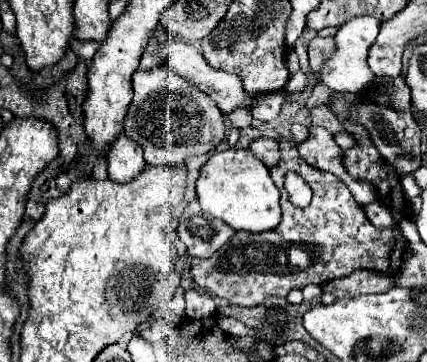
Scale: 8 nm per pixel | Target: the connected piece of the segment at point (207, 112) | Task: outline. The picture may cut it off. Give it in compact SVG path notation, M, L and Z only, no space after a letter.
M166 66L134 72L132 78L134 98L124 120L124 134L144 150L146 164L170 166L180 164L192 156L202 156L218 148L224 140L224 114L208 98L208 94L196 90L172 74Z

